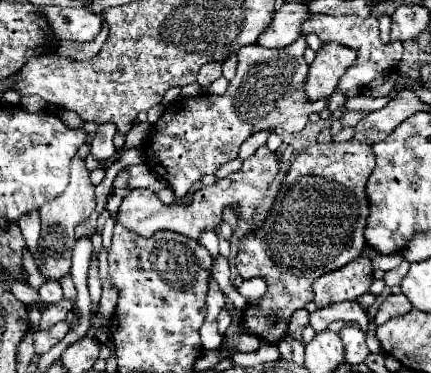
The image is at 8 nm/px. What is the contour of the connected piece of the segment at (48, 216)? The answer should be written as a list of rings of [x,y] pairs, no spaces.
[[[74,157],[72,163],[70,163],[70,183],[68,183],[66,191],[60,197],[56,197],[54,201],[42,205],[42,209],[40,209],[42,235],[40,235],[40,241],[38,241],[38,249],[44,251],[44,255],[38,255],[36,257],[36,263],[38,263],[40,273],[48,281],[60,279],[62,275],[70,273],[70,257],[72,257],[72,249],[74,249],[74,241],[76,241],[74,229],[76,229],[78,223],[86,221],[86,217],[90,217],[90,213],[96,207],[94,185],[90,183],[90,177],[88,175],[90,173],[84,167],[84,159]]]

